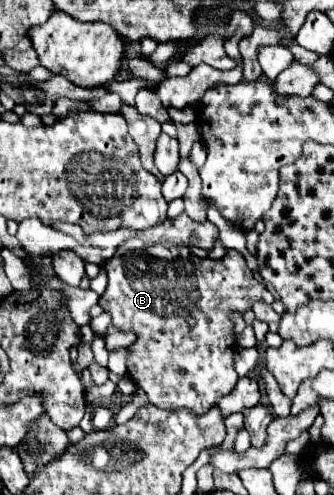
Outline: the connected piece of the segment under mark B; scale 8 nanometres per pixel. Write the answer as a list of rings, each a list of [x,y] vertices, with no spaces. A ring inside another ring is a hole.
[[[133,237],[125,241],[109,261],[105,261],[103,269],[109,285],[99,299],[99,305],[113,317],[113,325],[119,331],[133,331],[137,335],[135,343],[127,347],[127,373],[147,393],[149,403],[167,411],[187,407],[201,415],[233,391],[239,375],[233,367],[237,345],[231,317],[233,313],[243,315],[255,301],[265,301],[267,305],[275,301],[265,285],[255,281],[245,257],[237,249],[227,249],[223,259],[215,261],[211,257],[201,259],[193,255],[187,245],[173,245],[169,241],[145,245],[141,239]],[[191,317],[195,319],[193,327],[187,323]]]

